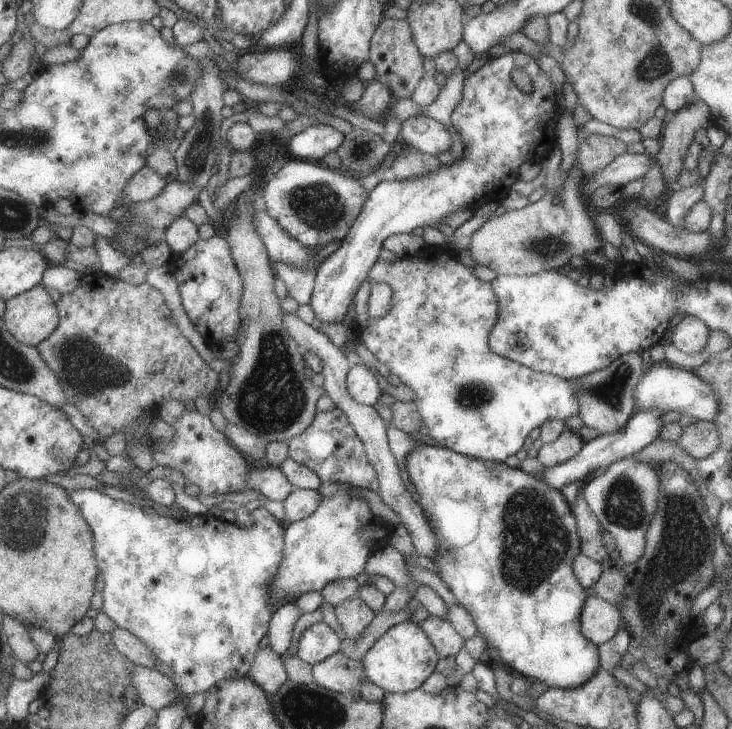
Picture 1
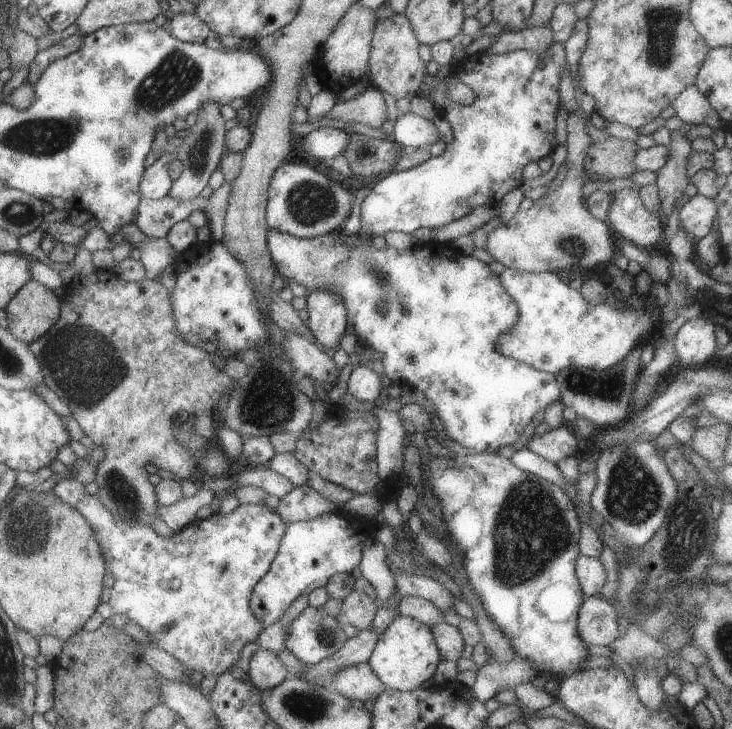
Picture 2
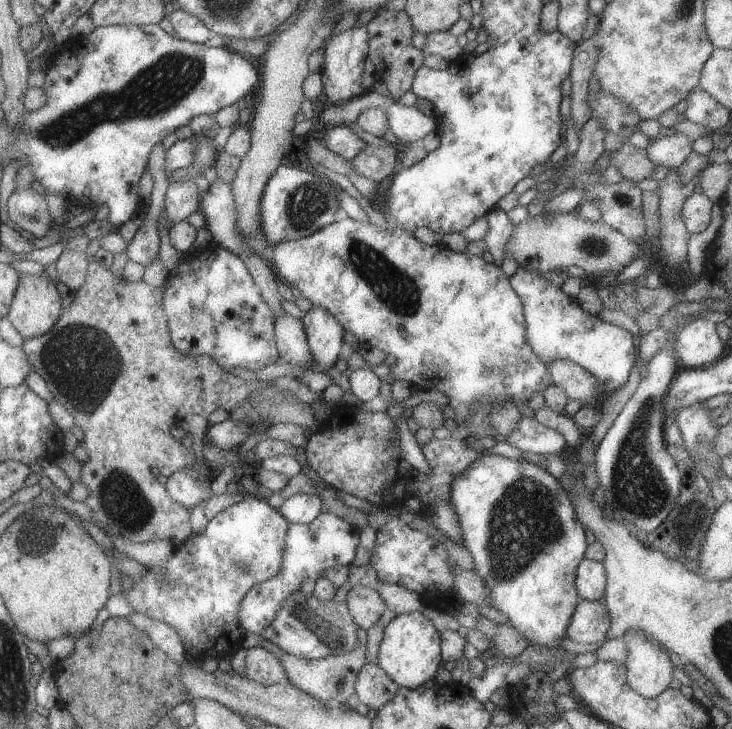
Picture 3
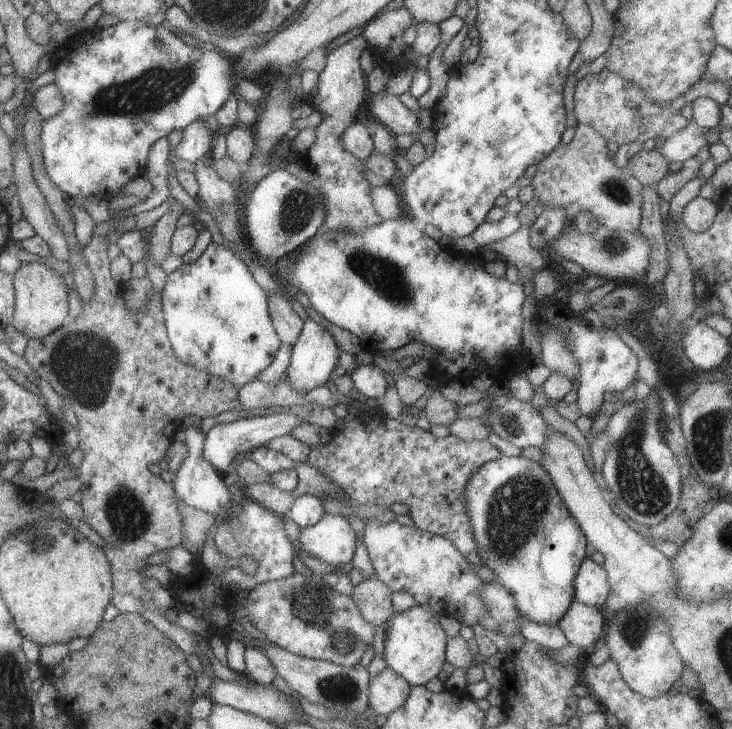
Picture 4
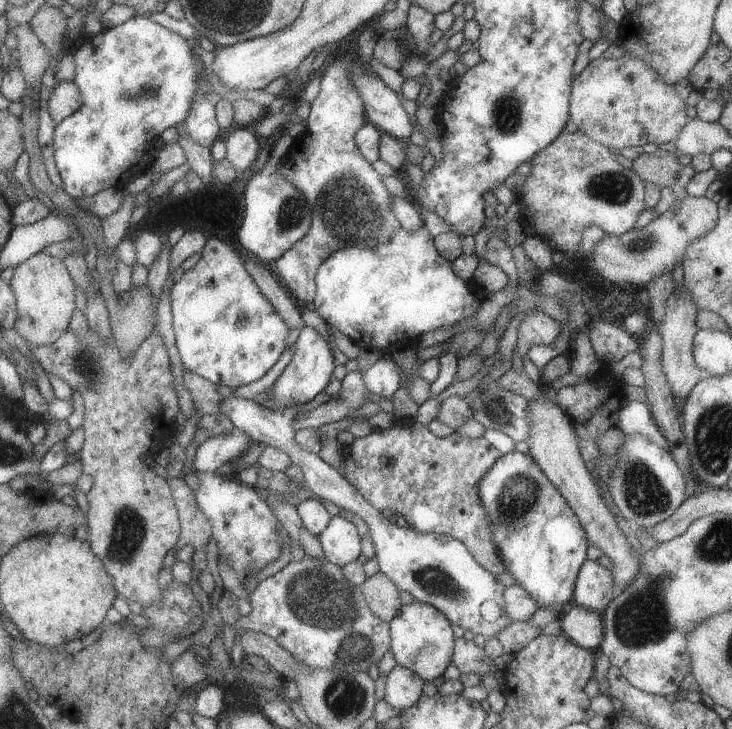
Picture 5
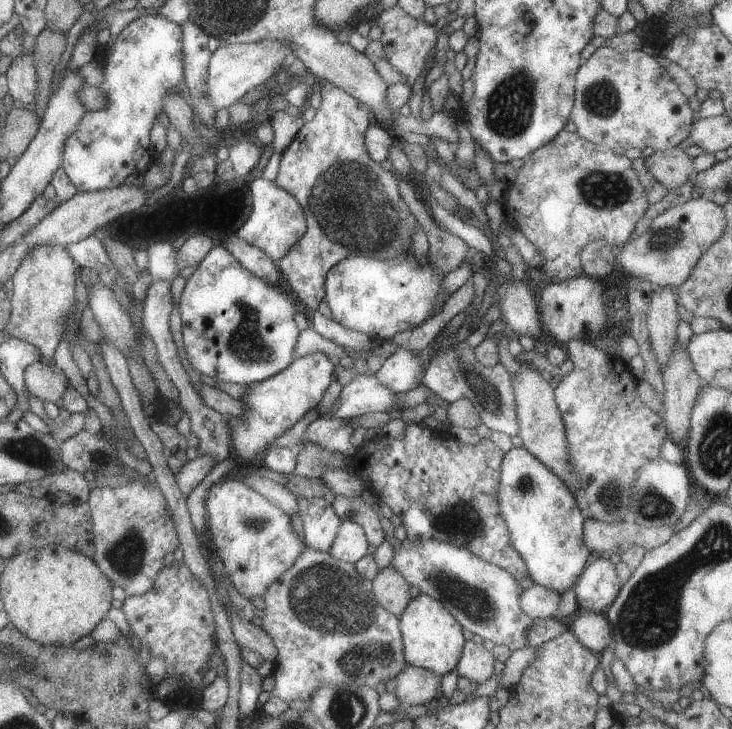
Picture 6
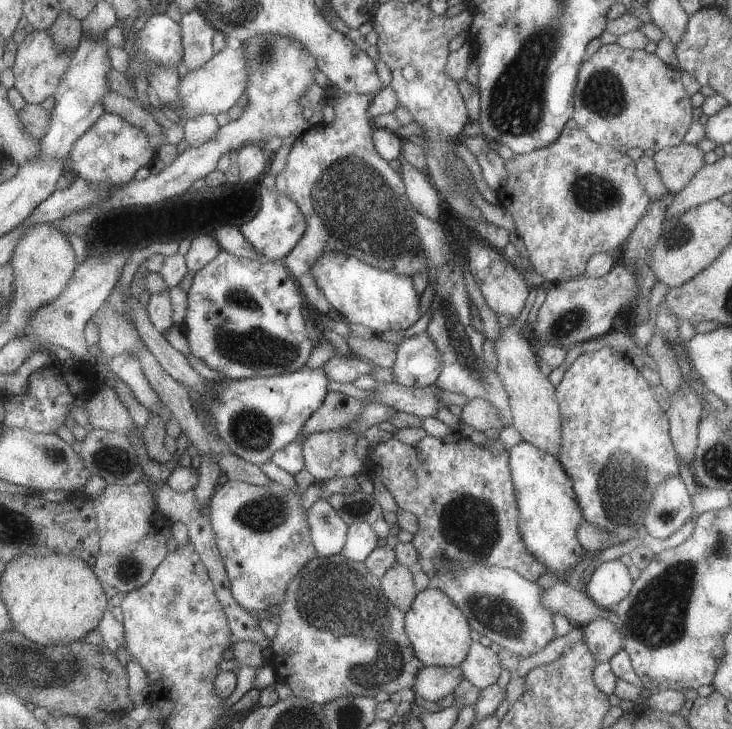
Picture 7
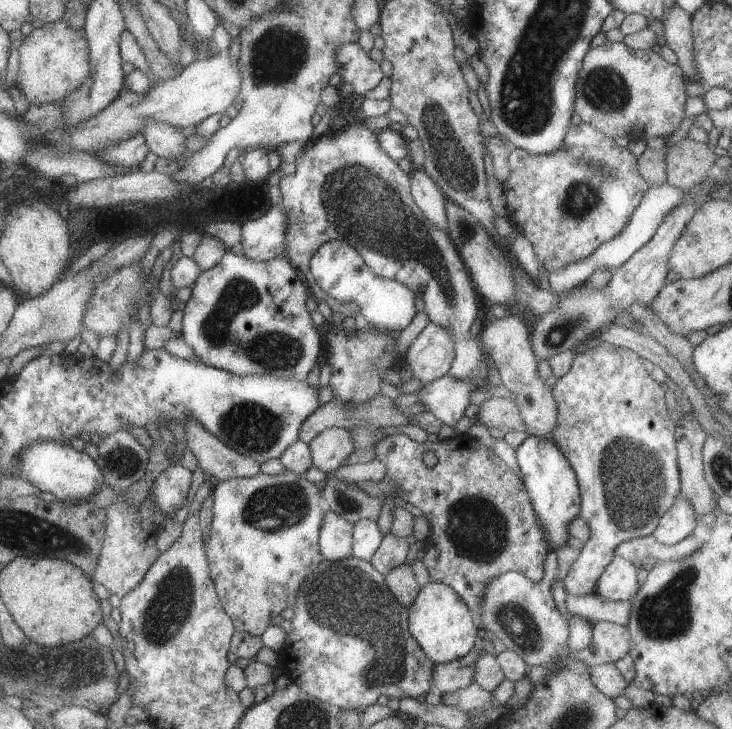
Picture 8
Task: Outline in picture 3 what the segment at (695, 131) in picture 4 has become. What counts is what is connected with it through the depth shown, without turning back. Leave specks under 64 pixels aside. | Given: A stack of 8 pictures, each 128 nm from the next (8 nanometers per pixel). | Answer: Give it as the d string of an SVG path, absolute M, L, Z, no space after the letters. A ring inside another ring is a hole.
M675 131L673 135L654 139L644 149L655 167L667 166L669 169L676 169L687 158L687 154L691 154L691 144L693 142L684 134Z

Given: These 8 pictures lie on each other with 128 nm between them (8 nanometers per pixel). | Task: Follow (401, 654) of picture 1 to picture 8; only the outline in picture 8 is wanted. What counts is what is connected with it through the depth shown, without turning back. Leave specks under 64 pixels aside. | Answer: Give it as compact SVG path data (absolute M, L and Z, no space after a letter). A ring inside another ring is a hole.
M429 580L419 587L407 610L409 634L434 665L459 660L473 648L478 626L468 606L449 586Z

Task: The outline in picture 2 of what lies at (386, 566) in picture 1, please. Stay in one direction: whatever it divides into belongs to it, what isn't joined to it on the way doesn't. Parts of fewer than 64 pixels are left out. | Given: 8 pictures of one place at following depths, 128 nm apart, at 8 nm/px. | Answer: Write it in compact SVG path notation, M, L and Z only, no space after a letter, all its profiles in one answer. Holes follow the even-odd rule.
M392 572L395 582L395 594L389 598L389 604L397 604L399 598L403 596L419 596L429 600L441 612L454 609L454 601L457 600L443 584L427 576L417 576L417 574L407 574L407 572Z

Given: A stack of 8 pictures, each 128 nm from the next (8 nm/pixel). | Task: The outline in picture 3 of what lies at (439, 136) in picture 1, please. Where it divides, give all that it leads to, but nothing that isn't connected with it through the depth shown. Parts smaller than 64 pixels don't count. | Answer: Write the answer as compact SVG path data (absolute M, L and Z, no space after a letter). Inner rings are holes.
M391 101L388 107L383 108L387 118L388 128L399 141L399 148L404 144L419 143L422 138L435 128L433 116L425 116L417 106L405 106L398 101Z

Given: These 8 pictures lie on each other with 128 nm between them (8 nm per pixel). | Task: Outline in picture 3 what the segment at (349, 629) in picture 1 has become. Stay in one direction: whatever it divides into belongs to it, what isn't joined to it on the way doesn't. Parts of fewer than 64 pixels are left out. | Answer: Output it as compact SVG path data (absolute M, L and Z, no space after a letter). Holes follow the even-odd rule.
M352 586L346 594L347 610L358 628L371 628L385 610L385 602L377 594L376 588Z

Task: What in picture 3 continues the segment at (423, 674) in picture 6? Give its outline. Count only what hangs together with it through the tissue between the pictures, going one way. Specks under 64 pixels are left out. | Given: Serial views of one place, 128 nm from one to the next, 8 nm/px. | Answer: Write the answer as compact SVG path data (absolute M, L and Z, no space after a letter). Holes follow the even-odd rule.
M366 662L355 680L357 700L365 704L371 712L385 706L397 690L399 686L393 683L393 680L374 662Z

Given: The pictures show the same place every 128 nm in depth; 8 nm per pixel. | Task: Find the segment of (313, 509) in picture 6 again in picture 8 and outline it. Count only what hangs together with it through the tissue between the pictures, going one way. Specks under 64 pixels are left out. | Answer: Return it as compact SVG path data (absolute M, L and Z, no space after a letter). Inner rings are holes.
M326 508L319 528L318 548L325 560L337 562L351 557L352 524Z

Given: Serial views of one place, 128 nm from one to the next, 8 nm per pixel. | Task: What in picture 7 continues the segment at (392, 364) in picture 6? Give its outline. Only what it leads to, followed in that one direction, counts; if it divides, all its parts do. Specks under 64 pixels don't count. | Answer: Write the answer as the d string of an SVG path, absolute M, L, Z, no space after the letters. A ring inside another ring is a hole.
M427 332L403 338L395 352L395 364L391 367L395 383L407 388L423 388L437 380L441 356Z

